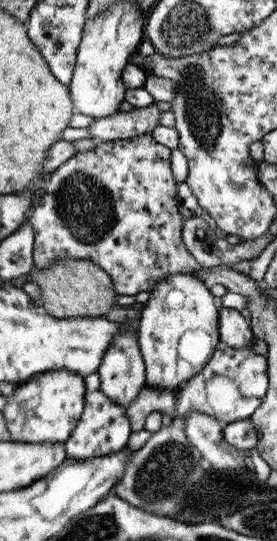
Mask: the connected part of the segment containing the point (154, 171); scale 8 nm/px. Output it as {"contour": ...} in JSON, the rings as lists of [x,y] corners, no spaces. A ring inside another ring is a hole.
{"contour":[[[151,133],[128,139],[97,142],[96,148],[92,149],[92,151],[76,152],[66,163],[63,163],[56,171],[53,171],[52,176],[46,180],[40,204],[31,210],[30,225],[32,225],[35,233],[34,253],[32,255],[34,256],[34,267],[46,268],[46,266],[50,266],[52,262],[56,262],[58,259],[68,257],[92,260],[110,274],[118,294],[132,296],[140,293],[140,291],[151,292],[154,290],[154,286],[158,284],[158,280],[162,280],[162,277],[168,276],[168,274],[199,272],[200,263],[192,257],[192,254],[182,243],[182,237],[180,237],[180,229],[182,229],[184,217],[178,211],[178,193],[176,193],[176,185],[178,183],[176,183],[176,179],[174,179],[174,175],[170,171],[170,155],[172,155],[172,151],[162,143],[156,142]]]}

